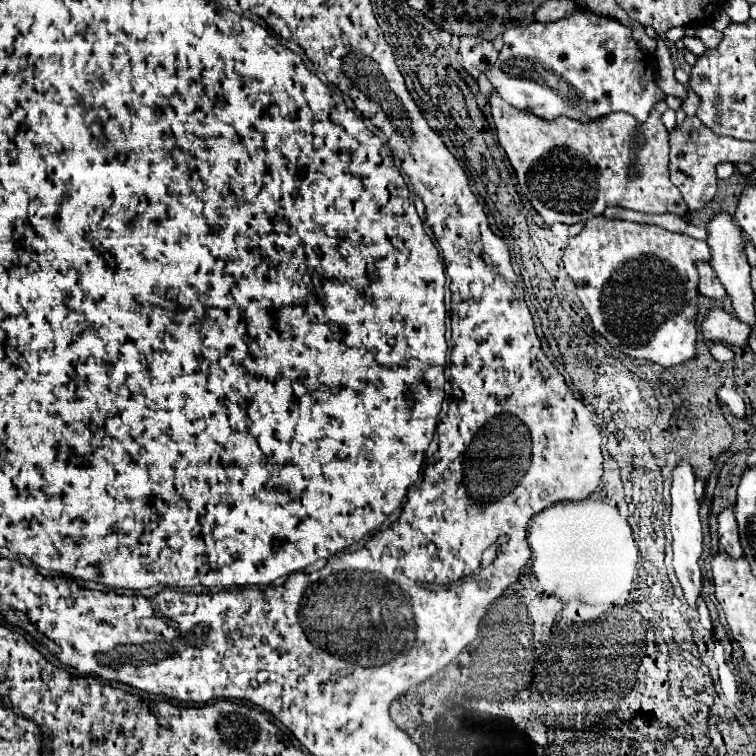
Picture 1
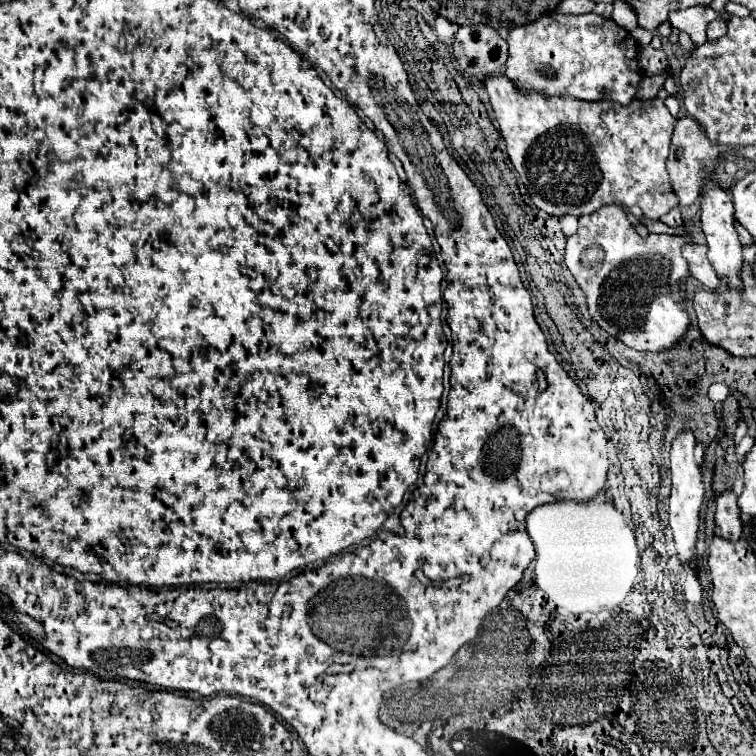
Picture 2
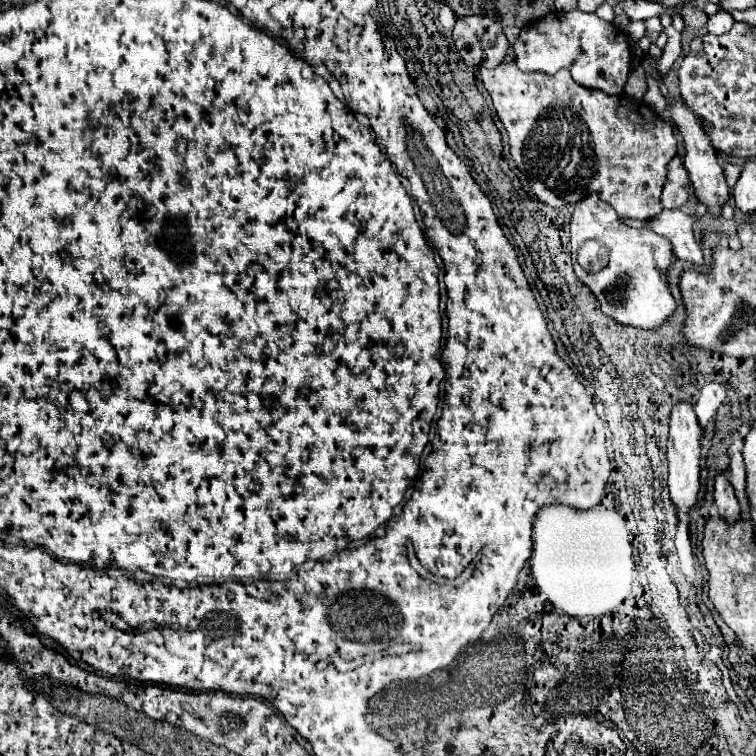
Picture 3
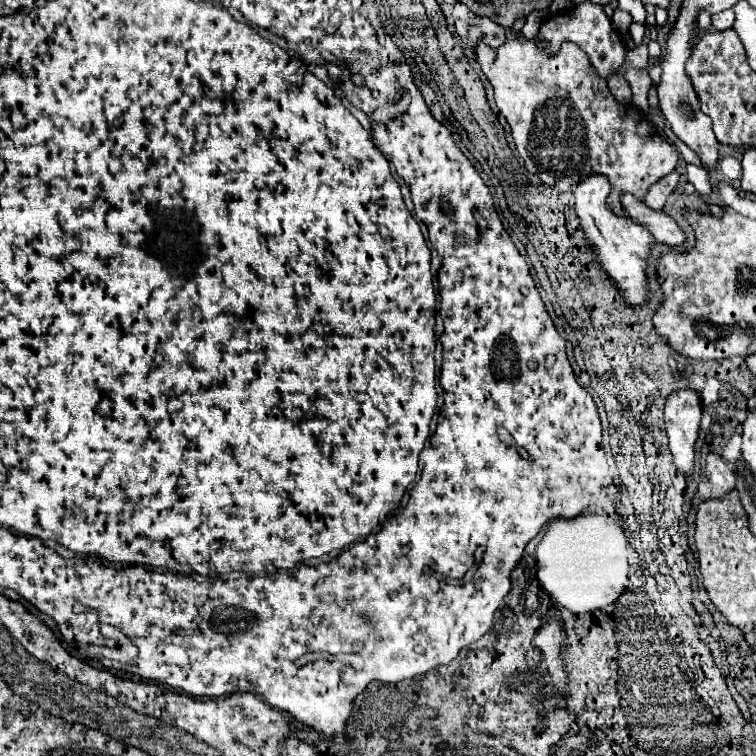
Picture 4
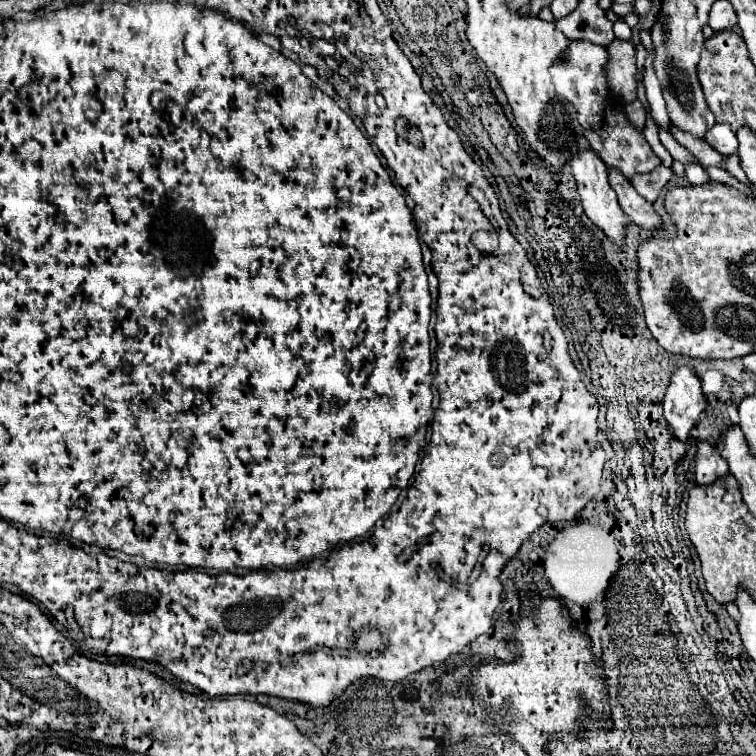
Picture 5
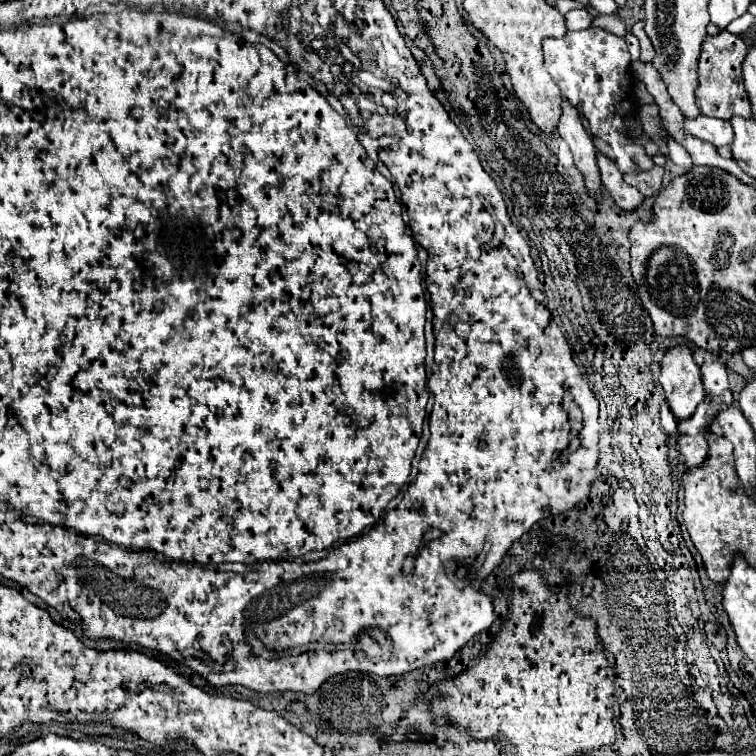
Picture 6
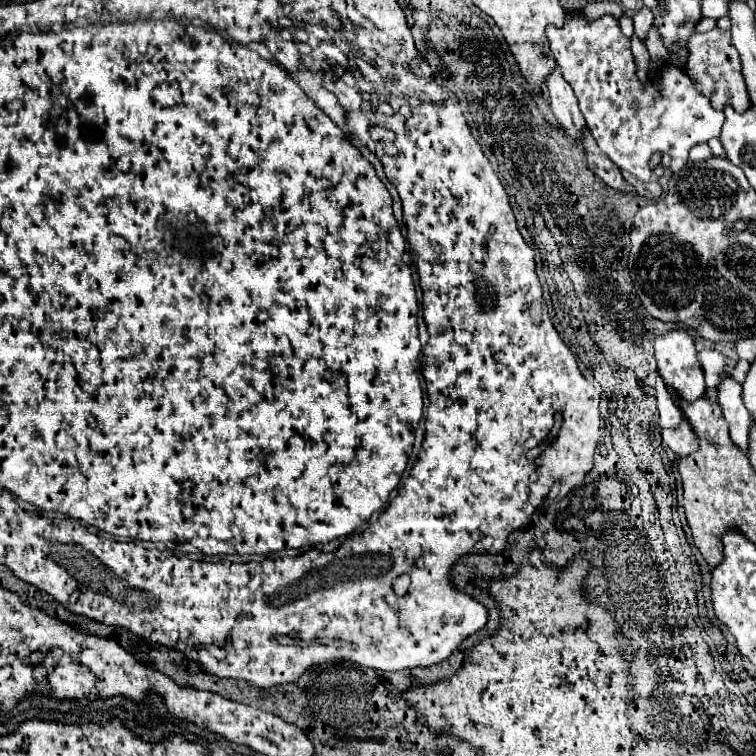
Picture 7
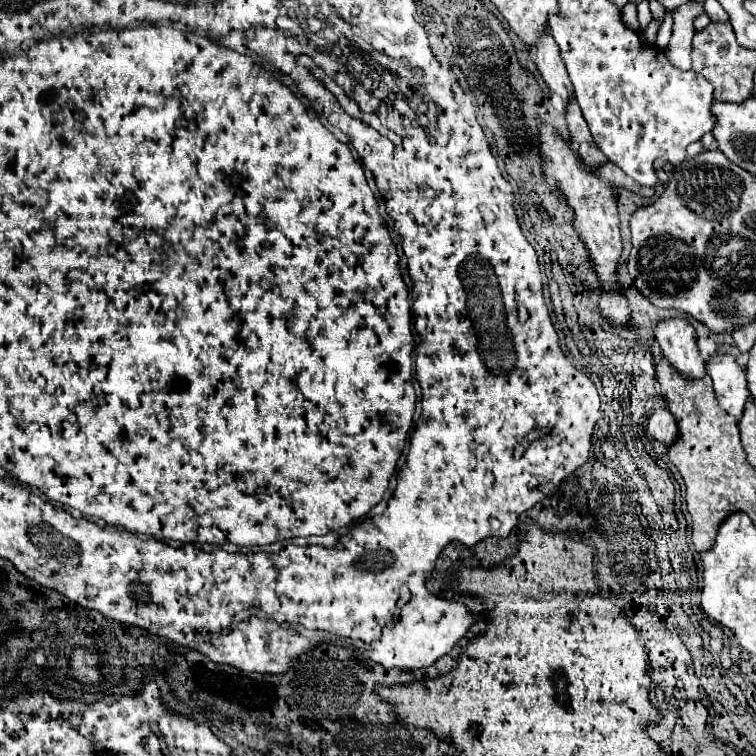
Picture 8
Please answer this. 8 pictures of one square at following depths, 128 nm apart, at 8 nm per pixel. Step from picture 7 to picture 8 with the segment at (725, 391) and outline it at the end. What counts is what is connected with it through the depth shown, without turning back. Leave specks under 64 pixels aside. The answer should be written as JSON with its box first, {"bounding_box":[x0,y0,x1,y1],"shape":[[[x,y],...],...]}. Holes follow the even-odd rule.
{"bounding_box":[706,354,750,420],"shape":[[[732,354],[710,356],[710,360],[706,362],[706,372],[714,380],[714,392],[720,406],[730,416],[740,420],[750,392],[746,388],[744,368],[736,362],[736,356]]]}

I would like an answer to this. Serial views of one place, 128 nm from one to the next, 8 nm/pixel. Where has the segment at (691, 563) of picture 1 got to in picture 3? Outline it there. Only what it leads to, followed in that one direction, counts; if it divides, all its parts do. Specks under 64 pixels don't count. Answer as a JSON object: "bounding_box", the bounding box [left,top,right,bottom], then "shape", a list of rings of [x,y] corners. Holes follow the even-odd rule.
{"bounding_box":[668,402,702,512],"shape":[[[678,402],[670,412],[670,434],[668,434],[668,488],[678,512],[688,512],[696,504],[700,490],[700,436],[702,426],[696,418],[694,406],[690,402]]]}

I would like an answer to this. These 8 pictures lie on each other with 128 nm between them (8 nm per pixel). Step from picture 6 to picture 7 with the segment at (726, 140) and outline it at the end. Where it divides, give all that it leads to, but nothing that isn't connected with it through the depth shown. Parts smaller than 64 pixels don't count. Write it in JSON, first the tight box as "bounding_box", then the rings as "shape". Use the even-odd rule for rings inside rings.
{"bounding_box":[546,10,724,182],"shape":[[[566,10],[566,22],[562,28],[548,26],[546,36],[550,40],[550,50],[556,58],[556,64],[562,68],[564,78],[574,88],[576,98],[580,102],[580,110],[586,118],[586,126],[592,132],[600,150],[620,168],[628,170],[642,182],[652,180],[650,172],[650,158],[654,152],[670,154],[672,160],[688,160],[688,152],[694,144],[708,142],[720,134],[724,124],[724,112],[712,108],[708,96],[696,90],[696,82],[688,78],[682,68],[676,66],[662,66],[656,78],[648,78],[640,82],[636,76],[636,62],[630,52],[630,38],[626,38],[620,30],[620,24],[614,16],[606,14],[598,20],[588,22],[582,10]]]}

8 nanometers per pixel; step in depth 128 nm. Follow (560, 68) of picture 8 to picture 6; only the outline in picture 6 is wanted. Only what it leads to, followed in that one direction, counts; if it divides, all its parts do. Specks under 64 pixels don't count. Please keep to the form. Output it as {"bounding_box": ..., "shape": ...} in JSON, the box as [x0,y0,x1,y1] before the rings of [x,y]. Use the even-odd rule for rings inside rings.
{"bounding_box":[558,98,602,196],"shape":[[[562,98],[560,108],[562,108],[562,116],[558,122],[558,134],[570,146],[574,154],[574,164],[586,178],[588,192],[592,196],[598,196],[602,182],[600,182],[600,172],[596,166],[596,148],[592,144],[592,138],[586,134],[580,122],[580,116],[576,114],[576,108],[566,98]]]}

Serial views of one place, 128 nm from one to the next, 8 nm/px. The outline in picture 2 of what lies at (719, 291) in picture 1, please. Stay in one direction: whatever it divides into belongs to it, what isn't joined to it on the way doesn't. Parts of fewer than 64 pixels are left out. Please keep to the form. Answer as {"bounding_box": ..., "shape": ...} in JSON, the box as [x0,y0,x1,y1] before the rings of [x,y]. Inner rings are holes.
{"bounding_box":[682,242,718,290],"shape":[[[694,242],[684,244],[684,250],[682,250],[684,258],[688,260],[690,274],[694,278],[698,278],[706,288],[716,290],[718,288],[718,276],[712,270],[712,264],[708,262],[706,252],[708,252],[708,246],[706,244],[694,244]]]}

